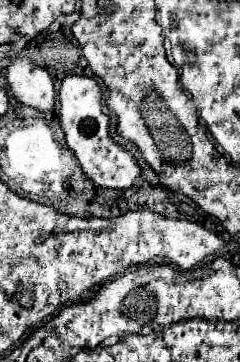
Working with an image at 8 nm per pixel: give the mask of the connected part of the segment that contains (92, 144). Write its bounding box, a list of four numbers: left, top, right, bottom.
[59,74,141,188]

